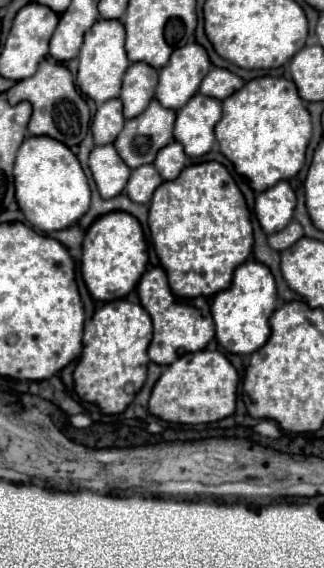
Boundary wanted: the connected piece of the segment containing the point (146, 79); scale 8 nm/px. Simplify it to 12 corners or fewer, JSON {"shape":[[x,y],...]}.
{"shape":[[144,62],[126,70],[120,94],[126,120],[154,98],[158,72]]}

